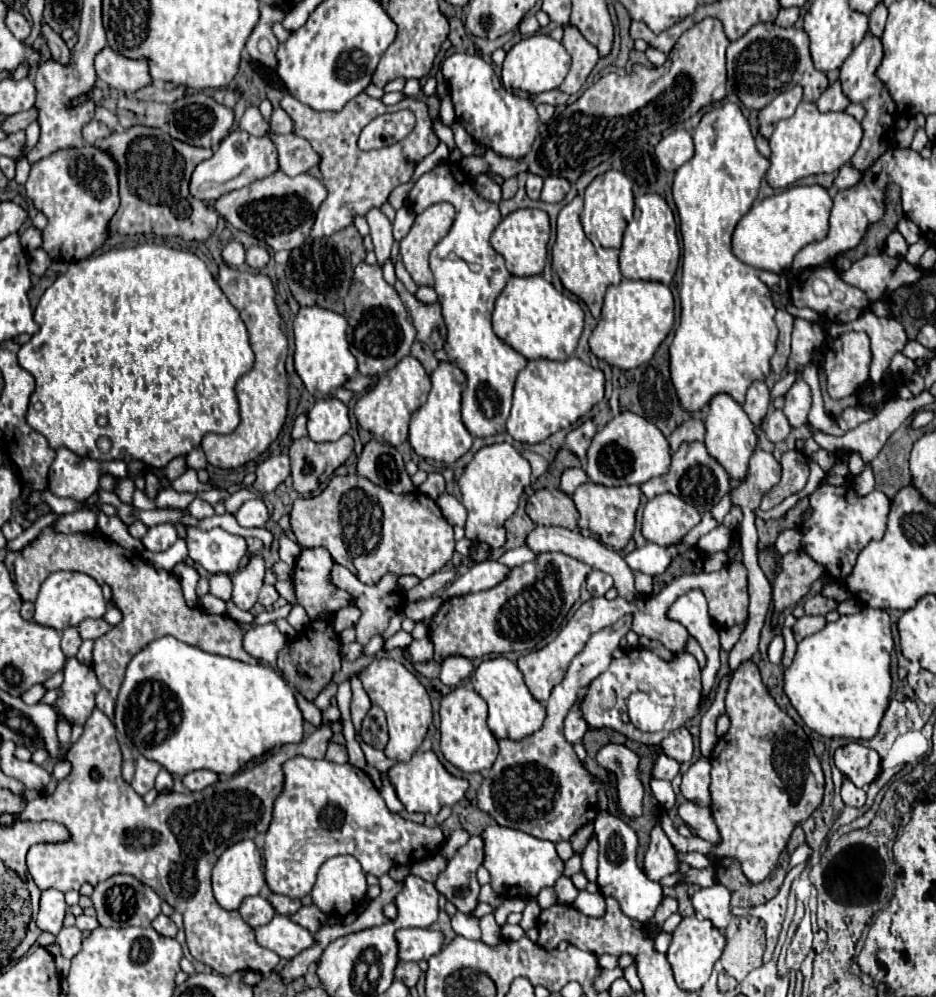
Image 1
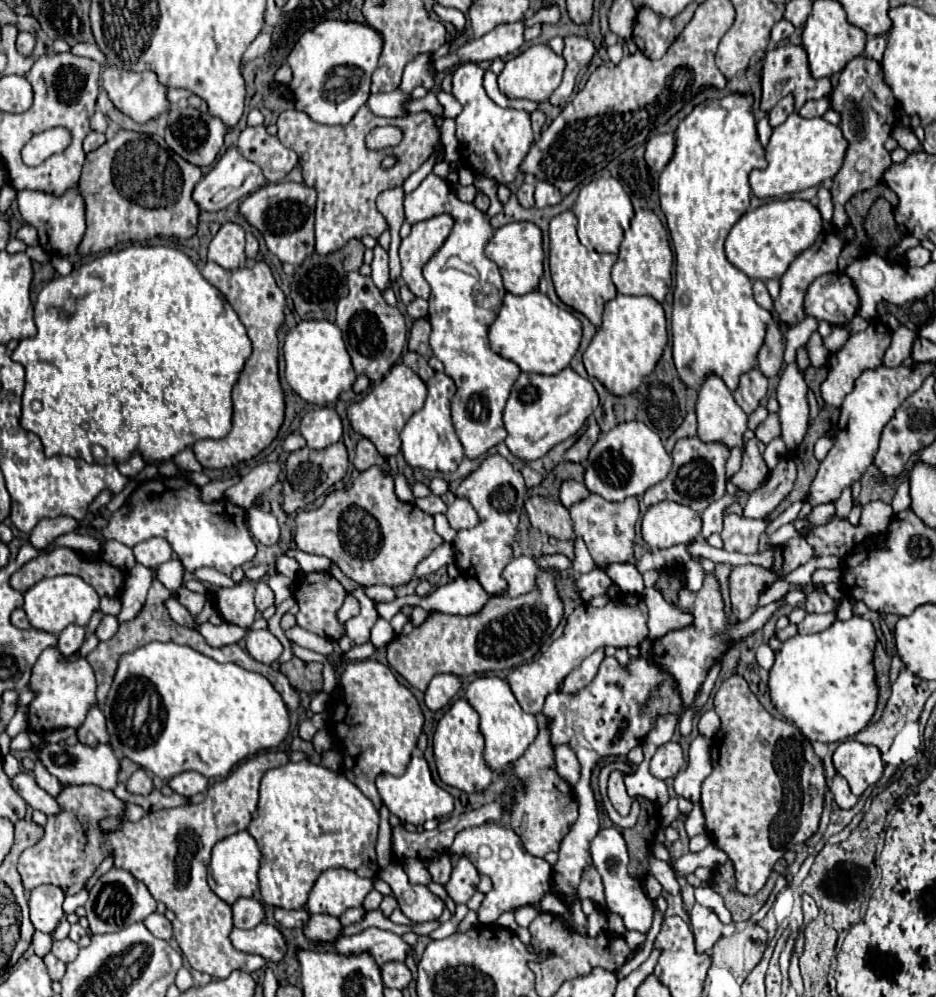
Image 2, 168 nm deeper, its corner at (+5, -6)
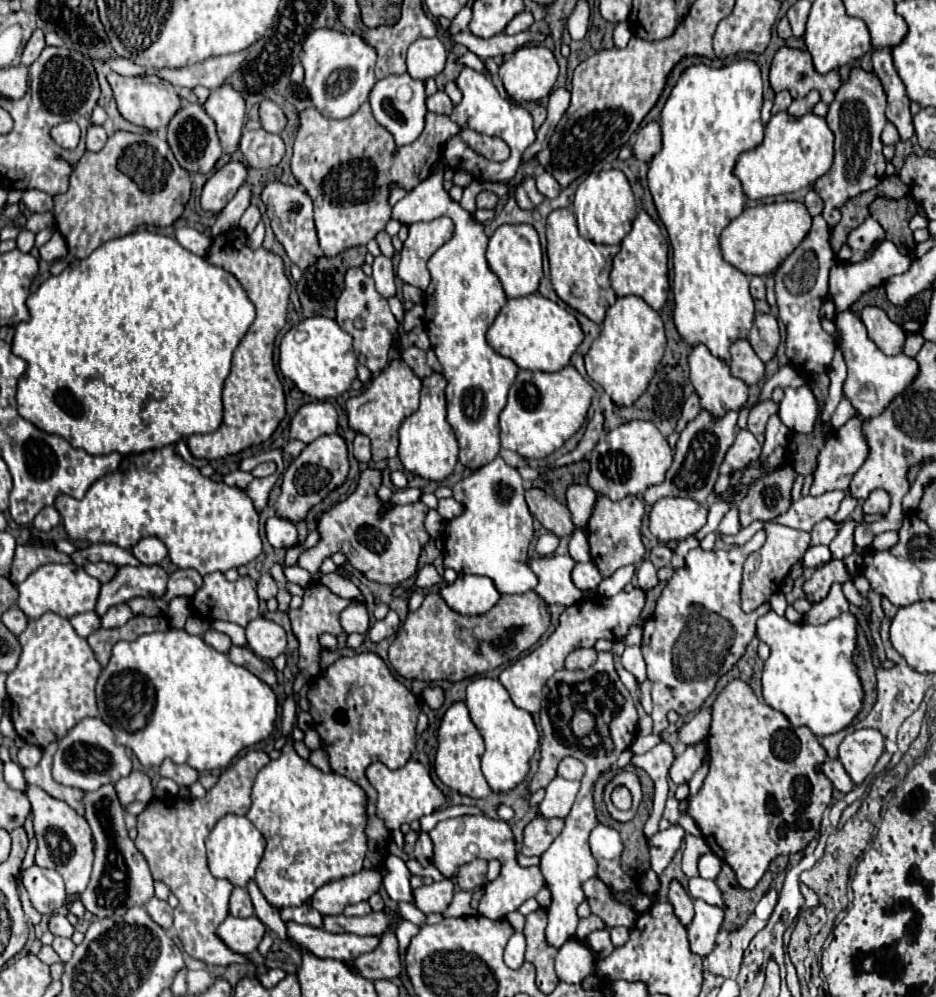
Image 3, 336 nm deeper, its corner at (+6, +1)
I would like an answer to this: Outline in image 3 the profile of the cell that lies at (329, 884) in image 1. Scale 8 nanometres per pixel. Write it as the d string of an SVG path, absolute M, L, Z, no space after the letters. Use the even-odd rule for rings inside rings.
M362 869L360 873L342 877L322 885L310 899L312 907L322 915L338 915L344 907L366 901L380 889L382 875L376 869Z

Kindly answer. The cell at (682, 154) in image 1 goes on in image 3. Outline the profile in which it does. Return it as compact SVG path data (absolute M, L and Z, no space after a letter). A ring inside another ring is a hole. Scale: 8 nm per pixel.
M652 121L648 125L644 125L638 131L638 139L634 143L634 155L636 159L642 159L646 163L650 163L650 157L654 157L654 153L658 153L658 149L662 149L662 131L660 131L660 123Z

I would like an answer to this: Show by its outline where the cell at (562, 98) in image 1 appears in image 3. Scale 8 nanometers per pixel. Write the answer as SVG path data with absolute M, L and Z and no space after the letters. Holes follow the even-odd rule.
M466 53L466 55L462 55L460 59L458 59L458 63L462 63L462 65L466 65L466 67L470 67L470 69L474 69L474 71L480 71L480 73L484 73L484 75L488 75L488 69L486 69L486 65L484 65L484 61L478 57L478 55L474 55L474 53Z

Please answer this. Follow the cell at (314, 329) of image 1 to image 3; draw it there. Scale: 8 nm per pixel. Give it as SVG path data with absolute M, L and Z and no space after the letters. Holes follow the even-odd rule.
M320 315L300 321L282 337L278 365L284 377L294 381L302 393L314 399L338 397L348 391L350 383L356 379L356 357L352 351L352 337L344 333L334 319Z

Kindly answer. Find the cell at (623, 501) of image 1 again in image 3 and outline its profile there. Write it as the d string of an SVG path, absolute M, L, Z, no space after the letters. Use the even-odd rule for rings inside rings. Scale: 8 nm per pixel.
M598 495L586 533L590 539L590 555L604 577L610 577L618 567L638 563L644 557L644 545L640 539L640 525L644 517L644 505L636 495L624 497L622 501L610 501Z

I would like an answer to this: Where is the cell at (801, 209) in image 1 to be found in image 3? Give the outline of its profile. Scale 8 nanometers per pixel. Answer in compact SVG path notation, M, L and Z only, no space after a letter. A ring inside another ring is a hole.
M798 201L784 203L762 203L746 207L720 235L720 247L724 259L746 275L768 275L800 245L812 227L808 209Z

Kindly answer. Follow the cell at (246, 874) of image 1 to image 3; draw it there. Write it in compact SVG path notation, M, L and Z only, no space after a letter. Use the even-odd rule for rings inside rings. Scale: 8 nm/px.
M226 815L216 823L216 827L212 829L212 833L206 841L210 873L218 879L230 881L234 887L246 887L248 881L254 879L254 873L262 859L264 847L266 847L266 841L264 841L262 833L246 817Z

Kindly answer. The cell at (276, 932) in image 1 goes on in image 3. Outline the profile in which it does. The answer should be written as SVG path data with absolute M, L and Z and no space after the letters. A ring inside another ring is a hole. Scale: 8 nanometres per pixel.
M226 917L226 921L218 927L218 937L236 953L248 955L252 951L256 951L258 943L264 939L266 935L266 925L262 925L262 921L258 921L258 917L246 917L246 919L238 919L238 917Z

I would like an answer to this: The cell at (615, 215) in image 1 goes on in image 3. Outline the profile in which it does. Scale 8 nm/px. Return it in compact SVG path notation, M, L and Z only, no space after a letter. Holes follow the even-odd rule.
M610 169L588 175L578 185L574 199L573 203L579 203L575 215L582 237L598 245L618 245L624 239L624 235L630 232L632 219L636 217L636 205L630 183L622 171Z

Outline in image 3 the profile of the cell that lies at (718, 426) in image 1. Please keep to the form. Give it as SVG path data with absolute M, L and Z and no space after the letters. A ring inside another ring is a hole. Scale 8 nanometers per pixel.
M698 345L690 349L690 381L700 397L700 407L710 411L712 417L724 417L728 411L740 411L740 407L746 405L748 399L748 387L730 375L730 367L726 361L714 357L704 345Z

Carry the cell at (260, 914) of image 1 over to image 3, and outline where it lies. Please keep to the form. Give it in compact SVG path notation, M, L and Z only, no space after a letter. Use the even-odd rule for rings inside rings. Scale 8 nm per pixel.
M234 887L232 897L230 897L230 915L234 917L252 917L254 915L254 905L244 887Z

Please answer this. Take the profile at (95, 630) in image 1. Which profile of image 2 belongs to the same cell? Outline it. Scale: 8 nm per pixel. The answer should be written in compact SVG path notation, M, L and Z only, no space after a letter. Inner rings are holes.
M105 616L105 618L101 620L101 624L99 624L99 628L95 630L95 634L97 634L99 640L109 640L111 636L115 636L117 628L119 628L117 616Z

